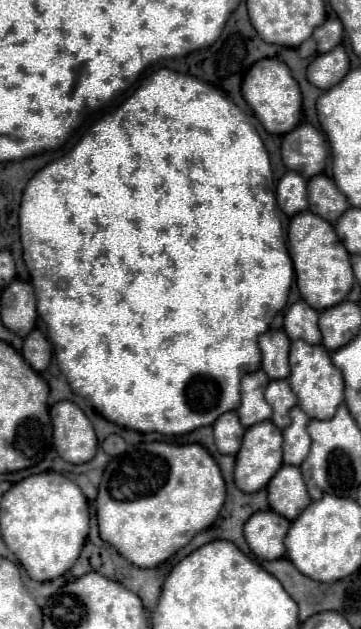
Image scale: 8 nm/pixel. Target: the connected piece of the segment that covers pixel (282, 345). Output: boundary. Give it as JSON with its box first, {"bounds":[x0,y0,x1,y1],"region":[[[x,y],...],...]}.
{"bounds":[259,329,289,379],"region":[[[271,329],[259,337],[259,347],[263,355],[263,371],[269,379],[289,377],[289,337],[283,329]]]}

